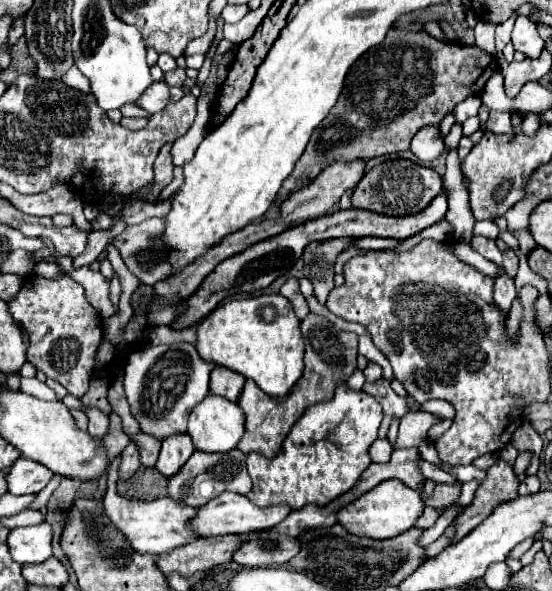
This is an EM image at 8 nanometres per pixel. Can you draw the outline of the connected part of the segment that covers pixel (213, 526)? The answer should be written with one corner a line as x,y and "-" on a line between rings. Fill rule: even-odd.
224,492
218,498
214,498
212,502
200,506
196,510
196,516
192,518
192,530
200,536
222,536
222,534
242,534
242,532
250,532
250,530
268,530
274,528
276,524
280,524
290,512
290,506
278,504
278,506
266,506
266,508
258,508
254,506
246,496
242,494
234,494
234,492

